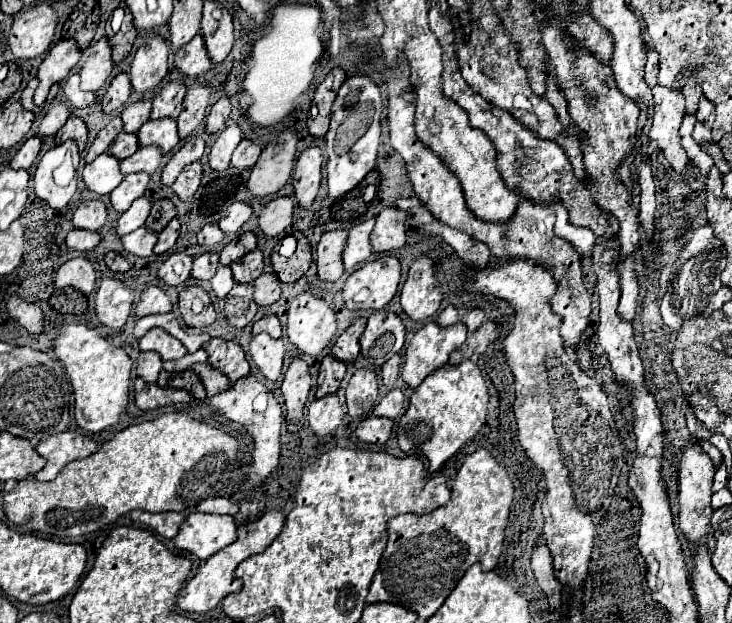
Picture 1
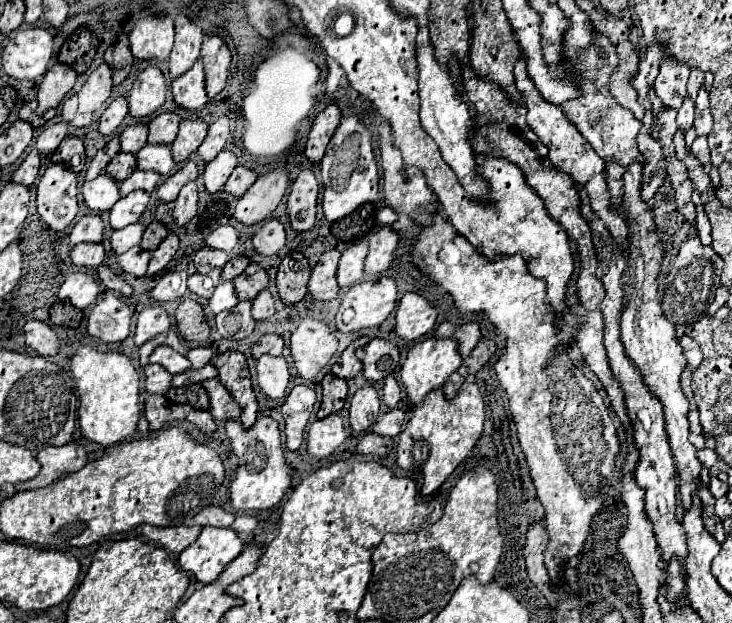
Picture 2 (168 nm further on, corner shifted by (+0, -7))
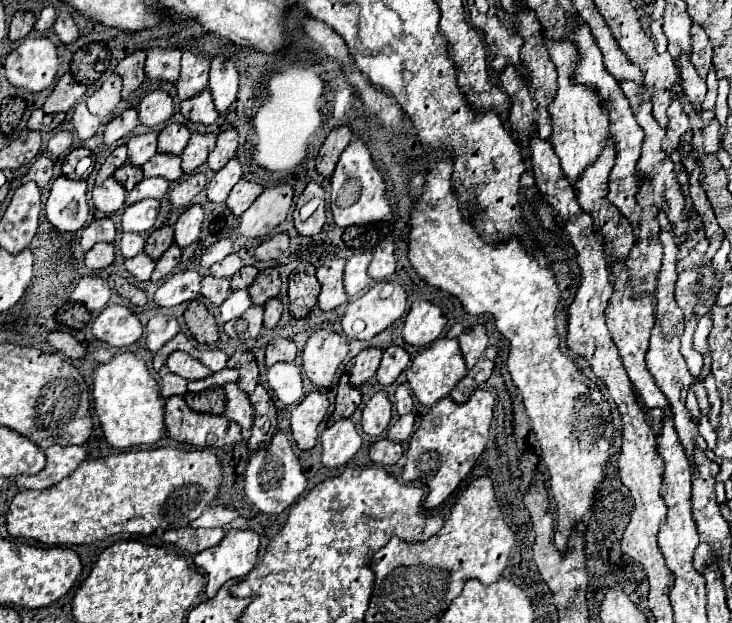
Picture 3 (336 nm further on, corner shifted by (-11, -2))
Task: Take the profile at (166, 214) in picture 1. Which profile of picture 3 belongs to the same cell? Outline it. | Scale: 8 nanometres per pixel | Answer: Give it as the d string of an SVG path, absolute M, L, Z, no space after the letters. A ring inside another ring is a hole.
M163 225L159 229L155 229L149 237L147 237L147 243L145 243L145 253L153 259L159 259L163 251L169 249L169 245L173 243L173 229Z

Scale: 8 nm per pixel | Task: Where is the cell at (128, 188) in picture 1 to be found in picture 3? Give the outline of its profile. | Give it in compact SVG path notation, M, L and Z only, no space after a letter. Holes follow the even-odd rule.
M143 199L139 203L133 203L125 207L123 211L123 231L135 231L135 233L149 233L155 225L159 213L159 201L157 199Z

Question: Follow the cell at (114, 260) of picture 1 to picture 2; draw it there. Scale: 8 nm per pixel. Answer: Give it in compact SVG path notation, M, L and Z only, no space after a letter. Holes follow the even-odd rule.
M100 266L98 268L98 278L102 280L102 284L108 288L108 290L114 290L122 296L130 296L132 294L132 286L126 284L118 274L114 274L108 266Z

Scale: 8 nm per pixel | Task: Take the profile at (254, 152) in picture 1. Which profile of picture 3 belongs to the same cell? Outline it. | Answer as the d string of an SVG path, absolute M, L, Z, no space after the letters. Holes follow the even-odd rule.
M241 179L229 193L227 197L227 207L231 207L231 211L241 217L249 205L259 197L259 193L263 191L263 187L259 183L253 183L249 179Z

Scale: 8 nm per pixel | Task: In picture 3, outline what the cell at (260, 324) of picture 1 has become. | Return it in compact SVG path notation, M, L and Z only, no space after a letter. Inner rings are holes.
M275 337L269 341L267 351L265 351L265 363L267 367L271 367L277 361L293 361L295 359L295 343L285 339L285 337Z

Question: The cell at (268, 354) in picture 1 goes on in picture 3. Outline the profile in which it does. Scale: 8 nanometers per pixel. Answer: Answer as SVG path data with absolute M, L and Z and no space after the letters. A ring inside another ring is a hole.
M275 363L267 371L267 383L275 391L277 399L285 405L295 405L305 395L303 393L303 379L301 371L295 363Z

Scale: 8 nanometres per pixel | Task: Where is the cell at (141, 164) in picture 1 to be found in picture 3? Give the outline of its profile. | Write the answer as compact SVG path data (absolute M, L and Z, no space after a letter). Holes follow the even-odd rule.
M147 177L147 179L139 181L139 185L135 185L135 189L131 189L127 193L125 205L133 205L133 203L143 201L147 197L163 199L163 195L167 193L167 189L169 189L169 183L163 177Z

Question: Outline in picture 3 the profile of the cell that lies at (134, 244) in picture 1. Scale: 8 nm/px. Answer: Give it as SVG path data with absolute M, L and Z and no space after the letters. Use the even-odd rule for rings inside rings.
M139 253L131 259L125 259L125 269L135 275L139 281L147 281L151 279L151 273L155 269L155 261L151 257L147 257L147 253Z

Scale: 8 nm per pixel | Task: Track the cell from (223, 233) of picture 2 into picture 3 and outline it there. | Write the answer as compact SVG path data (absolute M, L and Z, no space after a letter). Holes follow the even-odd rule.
M219 239L219 241L215 241L213 245L209 245L205 251L203 251L203 255L201 255L201 265L203 267L211 267L213 263L217 263L217 261L221 261L223 257L227 257L229 253L233 253L233 239Z

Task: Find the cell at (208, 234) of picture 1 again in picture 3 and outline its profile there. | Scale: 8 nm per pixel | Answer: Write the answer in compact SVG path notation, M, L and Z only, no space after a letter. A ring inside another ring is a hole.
M231 253L223 261L211 265L211 275L215 275L215 277L233 277L241 269L241 265L243 265L243 261L239 259L239 255Z

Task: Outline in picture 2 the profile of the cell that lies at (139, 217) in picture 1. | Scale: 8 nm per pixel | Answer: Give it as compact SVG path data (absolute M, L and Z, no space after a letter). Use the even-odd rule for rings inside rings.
M140 222L130 224L130 226L122 228L122 230L114 230L114 232L110 234L110 246L112 246L114 254L120 256L120 254L128 252L132 246L140 244L142 232L144 232L144 226L142 226Z

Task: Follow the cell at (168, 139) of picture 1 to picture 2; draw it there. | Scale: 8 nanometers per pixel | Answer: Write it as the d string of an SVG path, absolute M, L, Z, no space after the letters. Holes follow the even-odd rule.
M146 144L138 152L136 162L138 162L138 170L146 170L146 172L152 170L152 172L158 172L162 176L172 172L176 166L172 160L170 146L164 146L164 144Z

